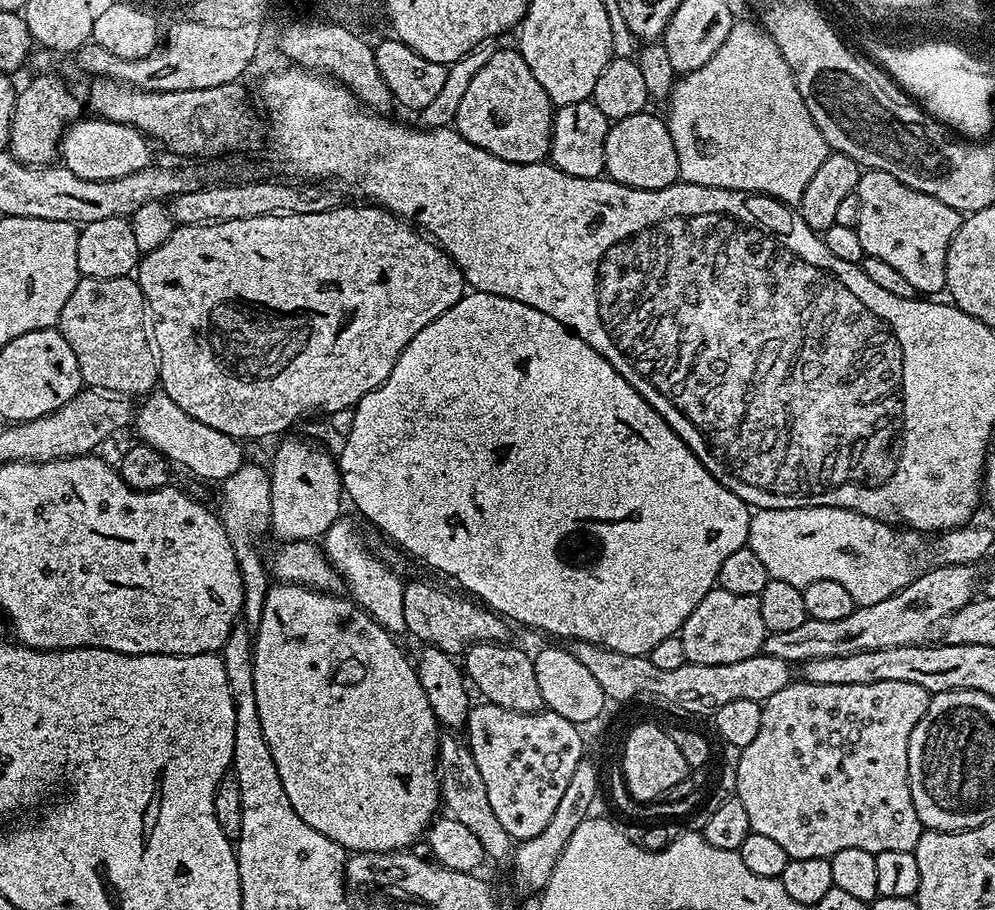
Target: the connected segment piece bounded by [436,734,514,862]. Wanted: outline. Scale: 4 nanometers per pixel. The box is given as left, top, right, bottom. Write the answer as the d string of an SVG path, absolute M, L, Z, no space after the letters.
M444 734L440 737L440 746L436 749L436 770L440 781L440 799L443 807L448 807L447 815L453 820L462 822L474 838L478 838L480 851L492 860L511 861L514 841L506 830L502 830L502 822L498 822L498 814L494 814L494 806L490 806L490 798L486 798L486 782L482 782L482 774L478 774L478 766L474 766L472 751L463 739L456 734Z

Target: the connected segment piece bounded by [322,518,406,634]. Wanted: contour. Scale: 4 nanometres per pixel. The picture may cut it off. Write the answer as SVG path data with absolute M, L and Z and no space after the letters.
M347 518L335 520L322 537L325 556L340 573L341 581L352 590L351 599L359 604L378 626L393 634L403 633L406 629L406 617L402 611L405 581L391 572L378 557L372 556L370 549L364 545L356 528Z

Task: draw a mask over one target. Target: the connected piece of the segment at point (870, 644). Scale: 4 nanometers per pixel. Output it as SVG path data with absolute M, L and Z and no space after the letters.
M941 564L932 566L929 572L915 577L911 584L898 590L890 598L882 598L882 602L874 602L874 606L858 606L846 618L829 618L826 621L807 620L791 630L778 630L767 633L764 637L763 655L770 658L782 658L793 666L803 665L805 660L814 658L836 658L846 654L856 654L858 650L880 650L890 646L910 646L923 644L929 639L928 635L935 633L939 625L954 610L966 606L978 592L977 569L971 564Z

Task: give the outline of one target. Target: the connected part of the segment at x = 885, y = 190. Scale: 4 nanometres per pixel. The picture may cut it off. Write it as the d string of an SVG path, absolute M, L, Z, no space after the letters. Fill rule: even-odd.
M865 171L857 182L854 193L860 200L860 213L855 229L858 238L862 238L862 250L865 256L882 258L910 282L910 286L916 288L920 294L943 293L946 288L946 254L954 234L962 223L962 214L946 202L938 202L938 198L930 198L930 194L922 194L894 178L894 174L885 172Z

